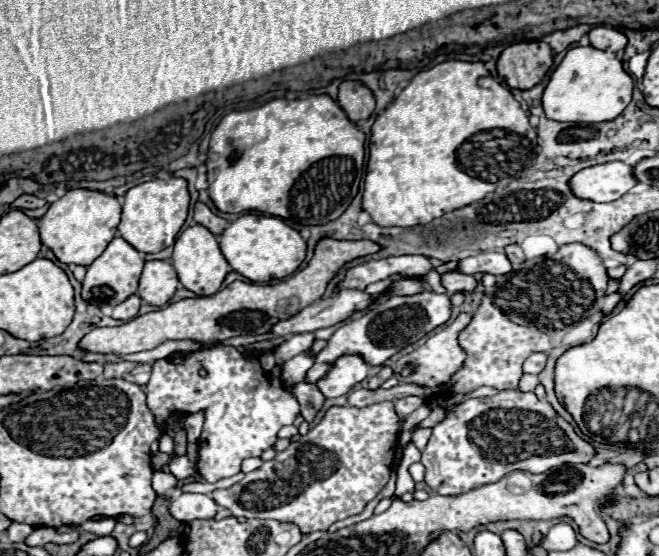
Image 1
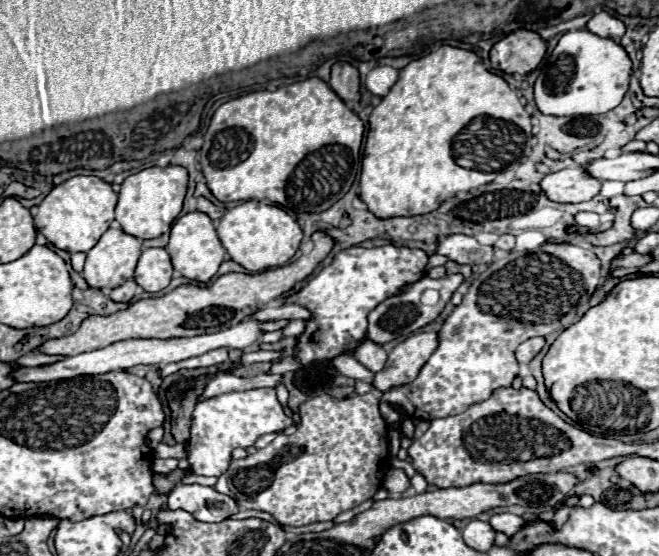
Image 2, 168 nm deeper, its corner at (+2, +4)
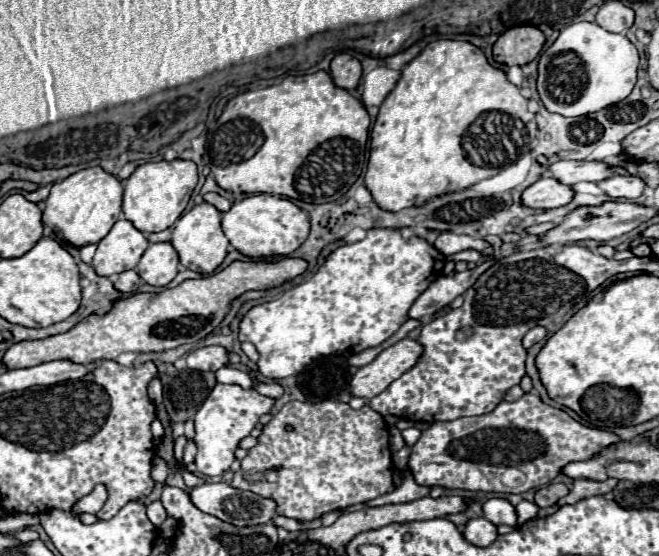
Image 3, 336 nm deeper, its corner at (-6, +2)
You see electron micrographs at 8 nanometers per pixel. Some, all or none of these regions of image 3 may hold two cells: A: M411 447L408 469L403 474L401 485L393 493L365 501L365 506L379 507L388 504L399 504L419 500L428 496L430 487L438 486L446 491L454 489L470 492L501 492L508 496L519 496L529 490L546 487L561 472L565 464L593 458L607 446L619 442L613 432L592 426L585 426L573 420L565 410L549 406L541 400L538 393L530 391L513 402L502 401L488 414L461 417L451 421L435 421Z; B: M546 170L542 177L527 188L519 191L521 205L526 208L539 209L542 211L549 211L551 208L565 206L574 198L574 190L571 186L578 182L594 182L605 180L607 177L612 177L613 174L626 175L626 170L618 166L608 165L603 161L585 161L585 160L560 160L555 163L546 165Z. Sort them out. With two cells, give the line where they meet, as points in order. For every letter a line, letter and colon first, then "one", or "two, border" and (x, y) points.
A: two, border (407, 472), (418, 483), (429, 487)
B: two, border (542, 177), (550, 176), (570, 187)

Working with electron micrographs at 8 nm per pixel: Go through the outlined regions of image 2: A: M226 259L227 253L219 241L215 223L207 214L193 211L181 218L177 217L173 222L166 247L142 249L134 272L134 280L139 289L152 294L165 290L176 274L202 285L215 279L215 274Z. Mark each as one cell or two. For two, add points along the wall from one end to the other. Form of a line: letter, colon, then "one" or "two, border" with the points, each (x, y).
A: two, border (165, 247), (164, 249), (168, 254), (175, 274)

